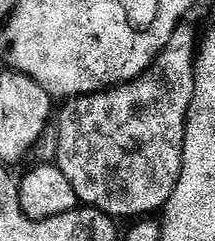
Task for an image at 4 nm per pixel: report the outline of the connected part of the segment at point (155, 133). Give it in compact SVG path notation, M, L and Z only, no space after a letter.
M189 20L182 21L181 25L175 28L175 32L171 36L171 40L165 46L165 49L158 54L157 58L154 60L153 65L149 67L148 70L145 71L144 74L139 75L138 78L133 79L132 82L123 82L120 86L111 86L103 90L97 91L95 94L82 94L70 101L68 104L62 105L65 106L60 107L59 117L55 122L55 130L57 126L57 158L55 158L55 165L60 168L65 176L69 180L71 180L71 186L75 188L77 192L77 197L80 199L82 203L86 206L92 206L94 209L99 209L104 211L106 214L112 214L114 218L118 220L124 220L124 218L129 218L128 220L137 220L142 216L153 216L156 212L164 211L166 204L169 202L169 197L171 196L171 192L175 192L175 188L177 187L177 181L179 180L179 176L181 175L181 165L183 164L183 148L185 147L185 125L187 124L187 120L189 119L189 109L191 108L191 104L193 103L193 97L195 96L195 68L197 67L197 51L199 49L199 34L197 38L197 30L195 27L189 23Z

